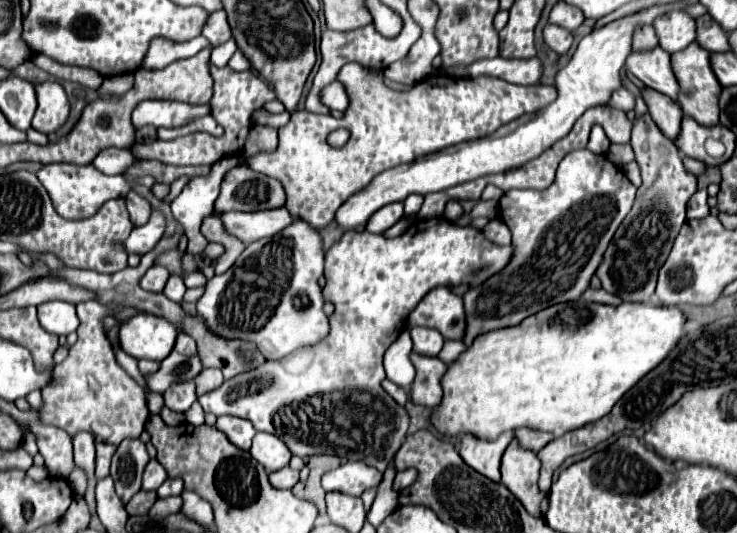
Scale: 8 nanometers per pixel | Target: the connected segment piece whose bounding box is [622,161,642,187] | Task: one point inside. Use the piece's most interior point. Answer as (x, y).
(631, 169)

